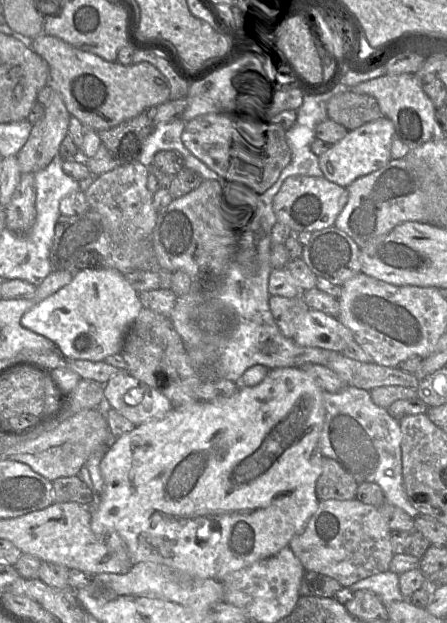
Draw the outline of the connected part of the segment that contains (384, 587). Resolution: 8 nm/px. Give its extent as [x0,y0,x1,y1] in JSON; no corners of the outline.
[349,570,409,607]

